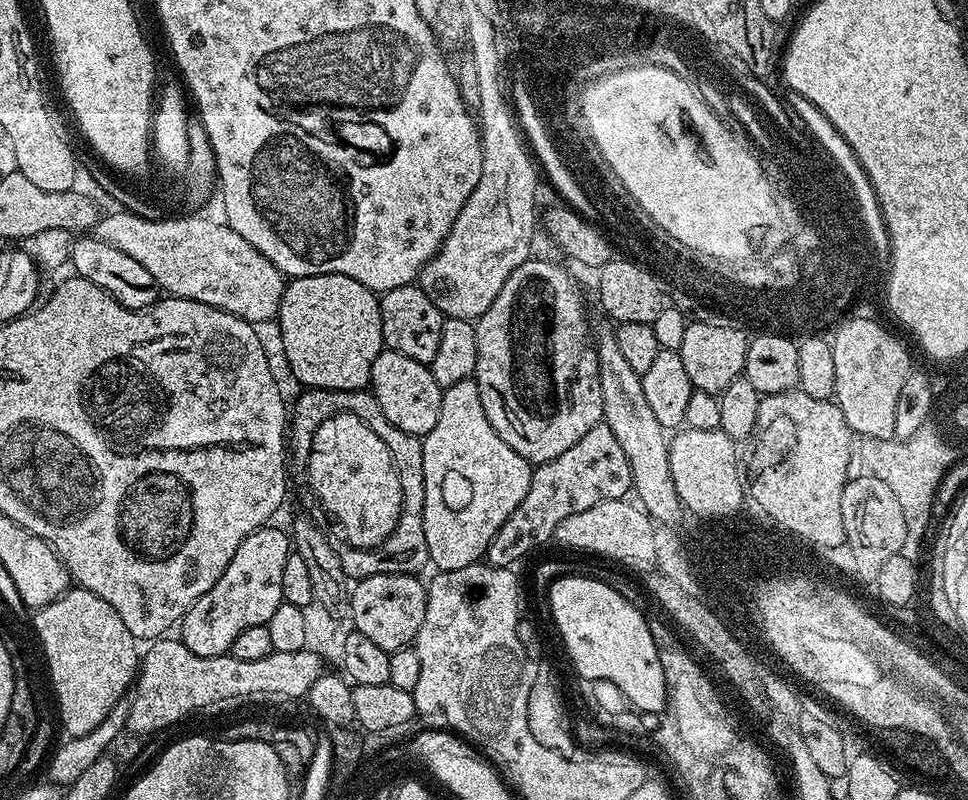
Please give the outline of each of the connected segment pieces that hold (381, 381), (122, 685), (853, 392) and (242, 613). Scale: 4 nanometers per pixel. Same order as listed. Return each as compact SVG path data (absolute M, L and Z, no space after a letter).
M387 350L374 358L370 391L376 397L378 406L382 406L382 414L398 426L398 430L406 430L406 434L423 437L434 430L434 422L438 422L441 389L434 382L431 367L422 362L414 362L414 358L406 358L406 354Z
M79 586L69 587L54 602L35 609L30 618L40 629L35 639L43 638L47 645L56 682L50 692L56 696L61 726L68 736L90 734L133 687L142 659L136 653L136 637L126 630L126 622L118 618L110 602L102 602L98 594Z
M845 319L835 329L836 337L831 337L830 343L836 379L834 400L845 415L846 422L853 433L861 437L873 436L886 440L896 436L895 406L903 383L907 380L910 365L907 350L892 346L891 336L878 323L877 319Z
M265 526L257 528L255 532L250 533L234 550L234 558L230 558L230 566L222 570L222 578L202 594L190 606L190 610L185 614L183 620L178 625L178 638L186 646L186 650L194 650L194 654L199 656L223 656L231 653L234 638L242 634L242 630L247 630L250 626L267 624L270 614L278 610L278 606L284 603L282 598L282 566L286 566L286 558L290 551L290 536L287 531L280 528Z

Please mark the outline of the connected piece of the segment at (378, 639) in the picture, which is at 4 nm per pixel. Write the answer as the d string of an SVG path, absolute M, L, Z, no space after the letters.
M374 574L374 578L355 581L350 592L351 627L366 634L366 638L382 646L382 650L389 654L409 647L422 628L422 618L426 618L428 590L425 581L420 579L419 575Z

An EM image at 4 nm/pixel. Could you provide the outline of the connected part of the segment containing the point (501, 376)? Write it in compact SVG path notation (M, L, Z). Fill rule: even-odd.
M529 258L522 262L506 279L505 285L502 286L502 290L498 291L494 302L490 303L489 309L475 321L475 325L478 338L478 358L474 379L478 386L478 394L482 394L482 410L486 410L486 418L490 418L490 426L498 430L498 438L502 438L502 442L506 442L510 450L518 450L518 454L522 454L522 458L526 458L533 466L545 464L558 458L558 454L563 454L565 450L570 450L570 446L574 446L578 438L585 436L586 430L598 426L603 421L600 359L596 353L594 340L588 337L588 320L584 317L584 304L580 301L580 296L576 293L576 288L572 285L572 280L562 265L555 264L552 260L536 260L536 258Z

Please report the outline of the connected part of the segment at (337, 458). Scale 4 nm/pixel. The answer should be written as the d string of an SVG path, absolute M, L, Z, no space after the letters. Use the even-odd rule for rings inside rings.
M357 415L331 416L316 431L307 457L307 485L332 514L354 548L376 548L391 534L401 514L402 486L392 455Z

